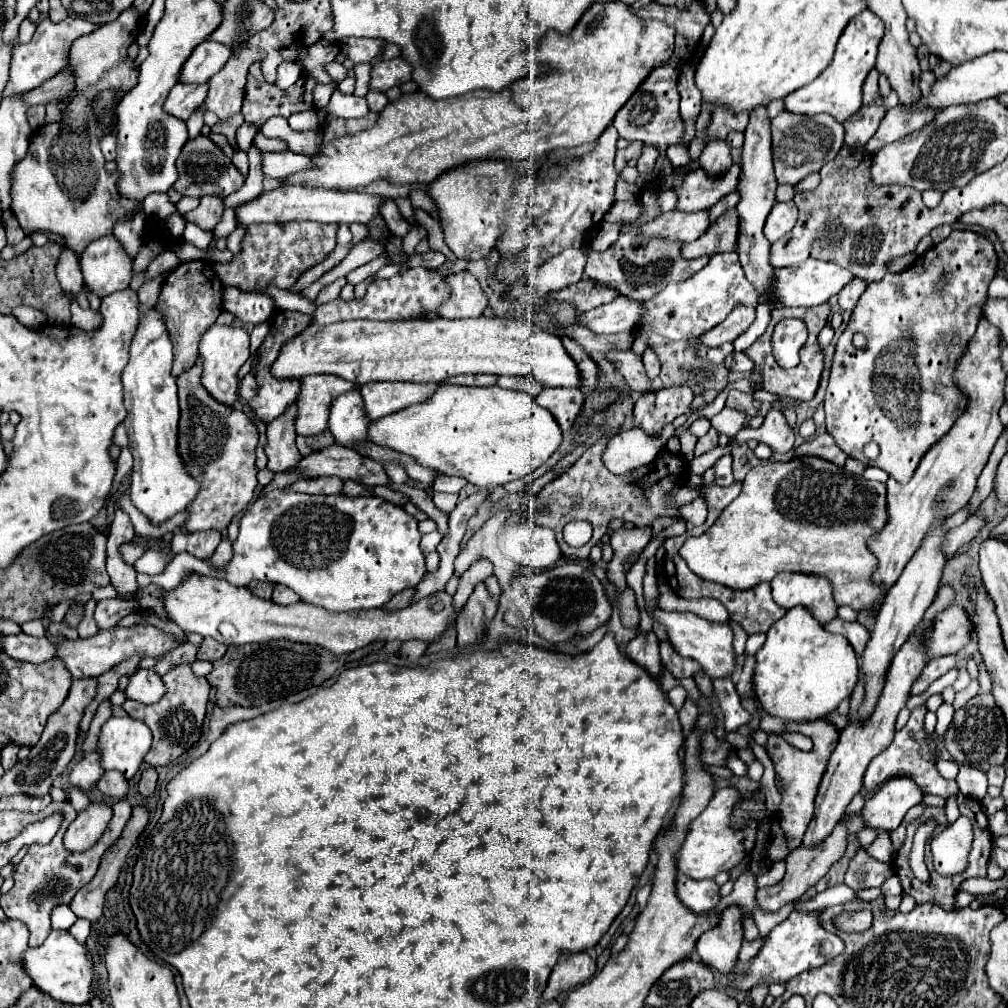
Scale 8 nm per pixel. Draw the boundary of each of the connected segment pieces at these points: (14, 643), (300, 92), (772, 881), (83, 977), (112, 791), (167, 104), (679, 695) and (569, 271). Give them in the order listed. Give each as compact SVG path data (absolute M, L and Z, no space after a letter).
M18 633L4 637L4 653L18 661L44 663L54 657L54 645L46 637L36 639L26 633Z
M254 61L248 69L248 83L246 83L246 97L244 97L244 105L242 105L242 113L244 113L244 119L248 123L256 123L258 127L262 127L270 117L274 115L280 115L280 117L290 117L292 113L296 111L306 111L306 109L312 109L314 107L314 101L312 101L312 89L316 85L316 79L312 79L310 75L302 75L290 89L282 91L278 89L276 85L270 85L270 83L264 80L262 75L262 69L260 69L260 63Z
M782 861L782 863L776 863L774 869L770 869L770 871L764 873L764 875L760 875L760 885L758 885L758 889L776 885L776 883L782 880L785 873L786 863L784 863L784 861Z
M52 931L40 947L28 947L22 957L22 969L32 979L34 987L44 995L72 1005L88 1003L92 997L92 981L96 979L94 961L86 945L78 943L68 931Z
M104 771L102 779L96 785L104 795L114 797L114 799L122 799L128 791L128 781L116 771Z
M178 83L168 99L164 101L164 113L188 121L188 117L194 113L196 107L200 107L204 103L204 97L208 93L208 83L204 85L182 85Z
M674 687L672 691L668 691L668 701L672 705L676 705L676 709L682 709L682 705L686 701L686 689L684 687Z
M566 249L558 257L552 257L548 263L544 263L532 283L534 291L538 295L548 295L552 291L560 291L576 281L582 279L586 265L586 251L584 249Z

